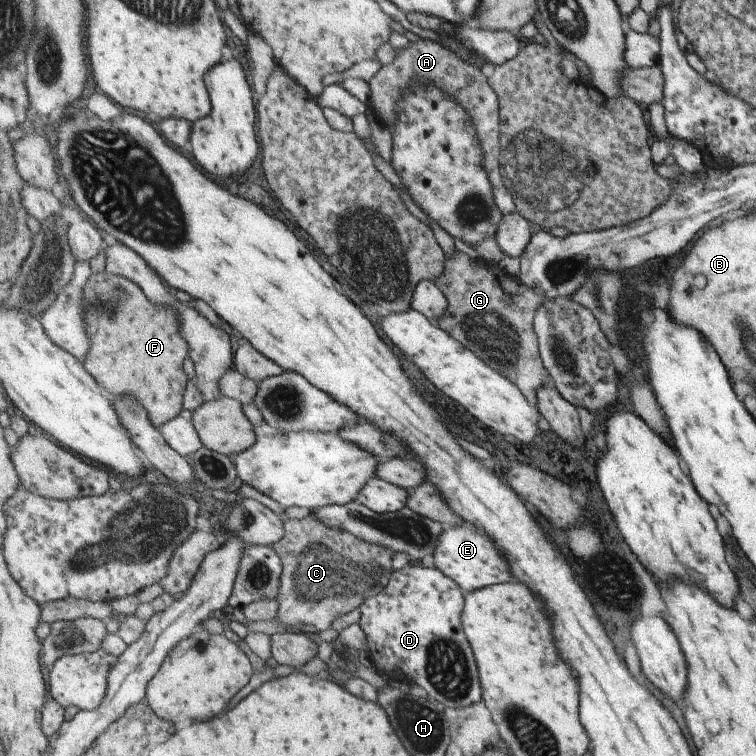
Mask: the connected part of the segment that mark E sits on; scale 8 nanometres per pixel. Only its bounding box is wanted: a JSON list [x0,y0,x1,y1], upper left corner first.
[434,524,511,594]

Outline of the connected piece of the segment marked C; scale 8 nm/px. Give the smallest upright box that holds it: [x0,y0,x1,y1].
[273,514,395,631]

